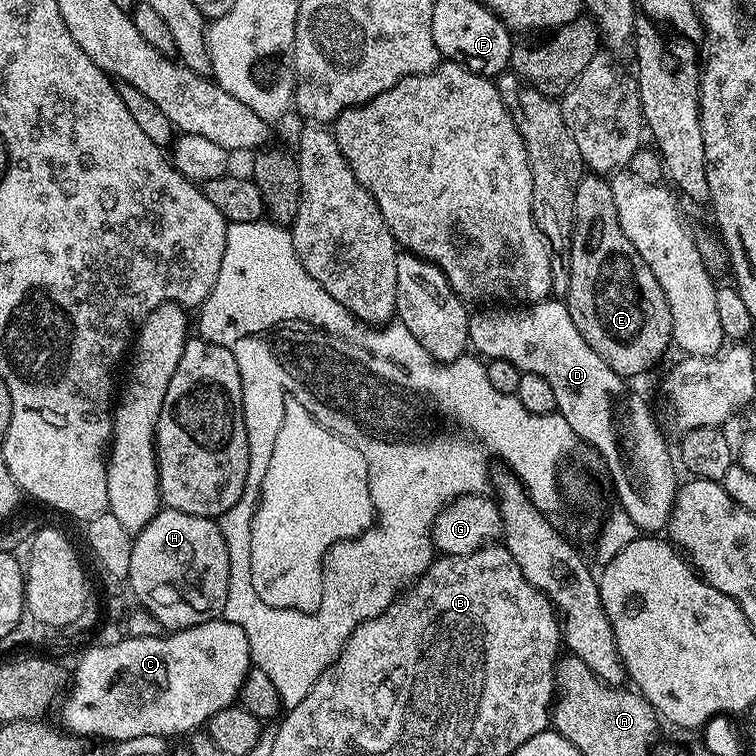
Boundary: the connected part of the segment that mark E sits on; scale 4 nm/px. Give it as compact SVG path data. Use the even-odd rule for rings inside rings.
M585 174L578 182L578 194L574 202L576 221L572 227L570 246L570 290L566 303L578 334L586 338L587 344L619 376L631 378L648 372L664 356L664 351L672 344L672 319L666 294L658 286L658 278L650 274L650 266L642 262L642 254L634 250L634 242L622 234L618 222L618 210L614 206L612 185L603 175Z

